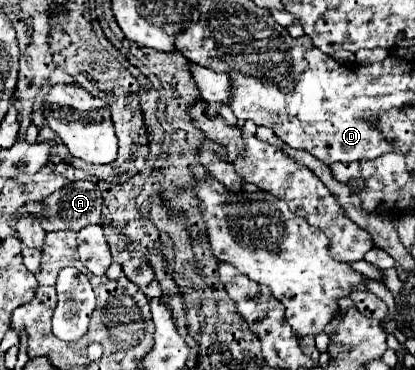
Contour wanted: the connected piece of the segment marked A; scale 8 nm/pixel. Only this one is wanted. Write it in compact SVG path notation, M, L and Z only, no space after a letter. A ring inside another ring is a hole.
M89 180L69 182L55 194L51 194L43 202L29 202L29 208L25 208L29 214L41 214L43 216L43 228L47 232L51 230L75 230L79 232L87 224L101 224L101 210L103 210L103 198L97 184Z

